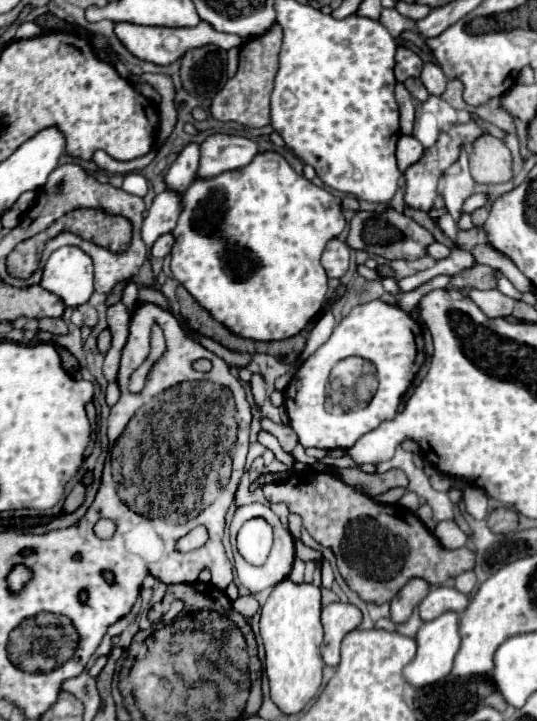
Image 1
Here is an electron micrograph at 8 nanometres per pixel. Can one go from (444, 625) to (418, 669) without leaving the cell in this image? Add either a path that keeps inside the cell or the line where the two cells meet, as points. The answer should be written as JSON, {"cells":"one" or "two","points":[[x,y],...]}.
{"cells":"one","points":[[444,651]]}

